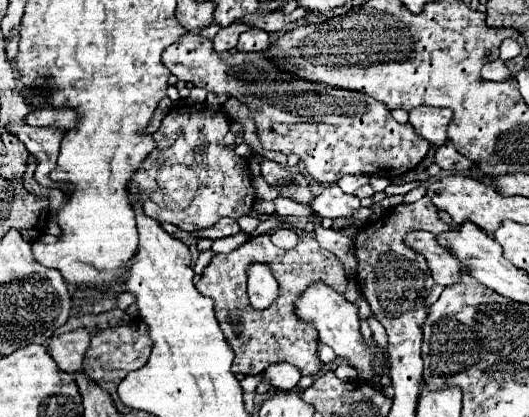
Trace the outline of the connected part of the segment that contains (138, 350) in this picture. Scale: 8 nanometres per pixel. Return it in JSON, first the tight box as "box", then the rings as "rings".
{"box":[83,318,151,401],"rings":[[[134,318],[127,325],[95,330],[83,357],[83,371],[91,381],[107,389],[113,401],[117,401],[117,385],[121,383],[121,379],[127,377],[127,373],[141,369],[147,363],[149,353],[151,353],[151,339],[147,334],[147,326],[141,319]]]}

